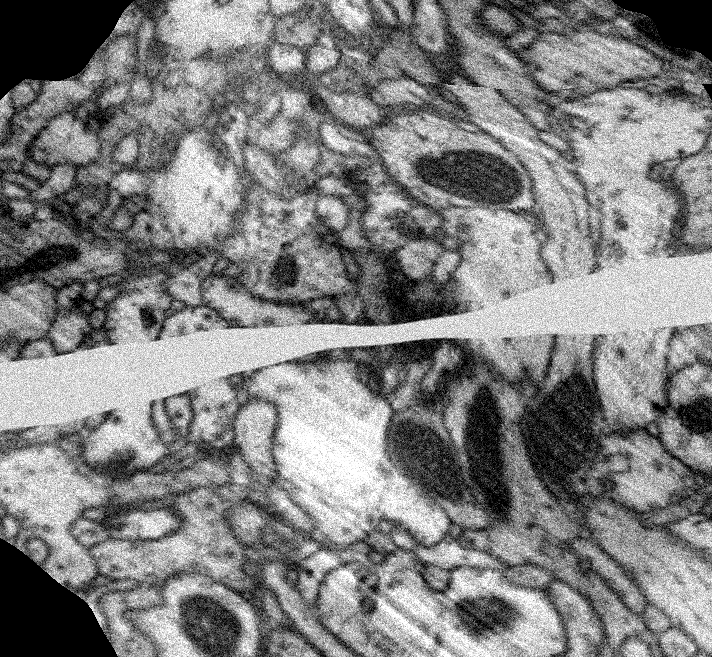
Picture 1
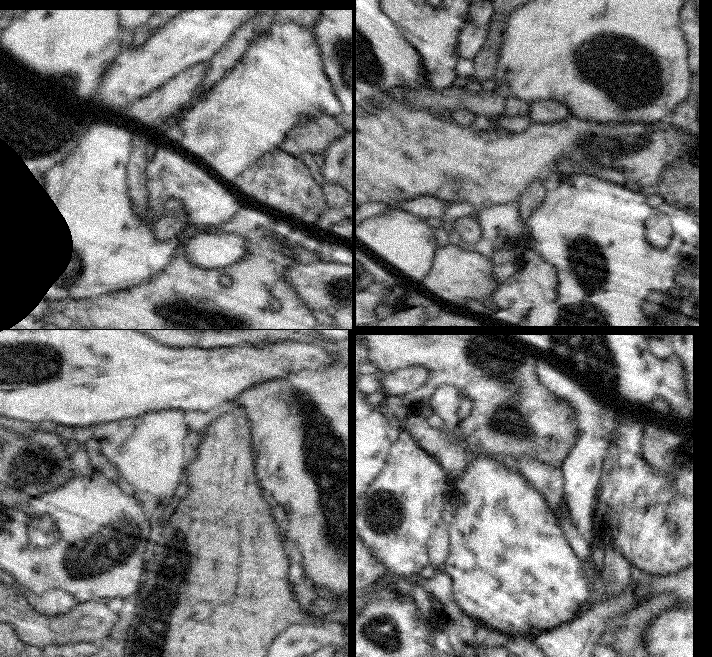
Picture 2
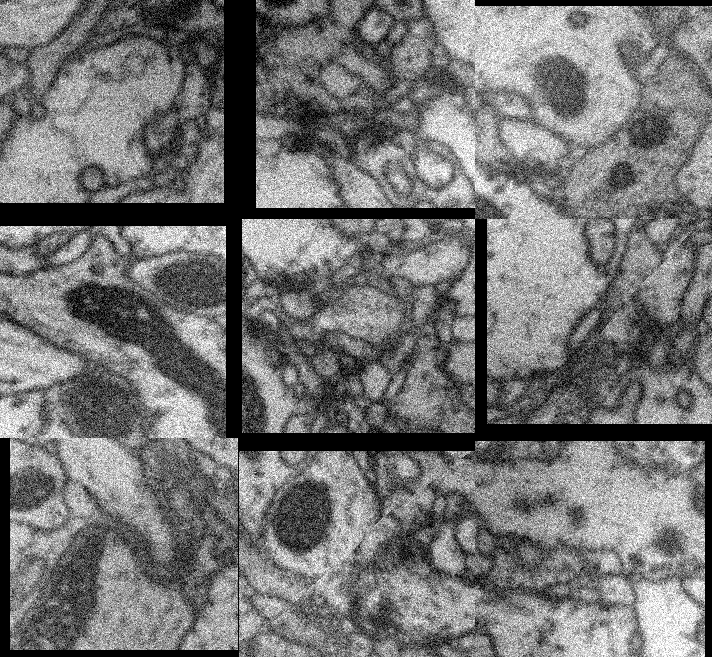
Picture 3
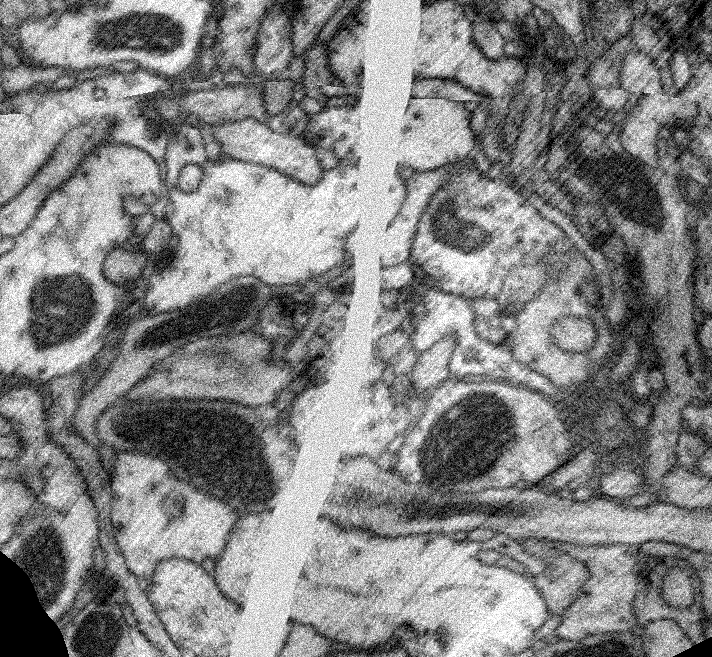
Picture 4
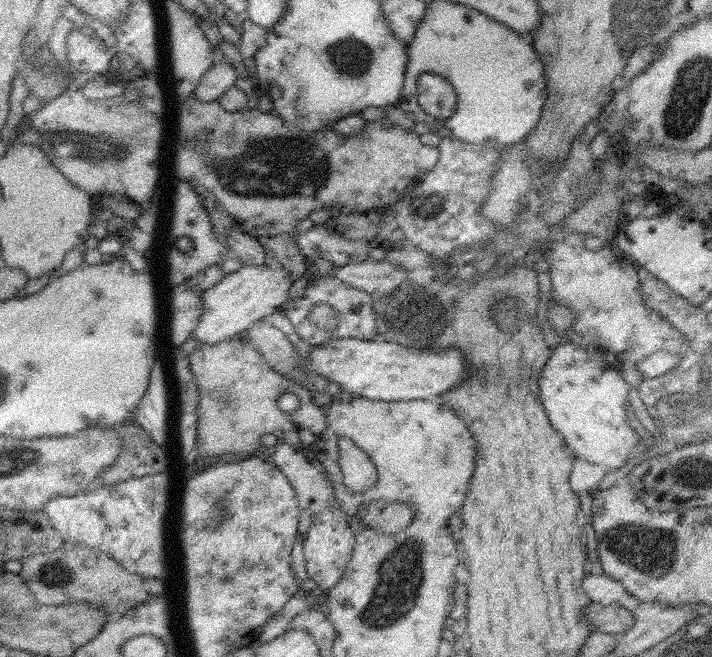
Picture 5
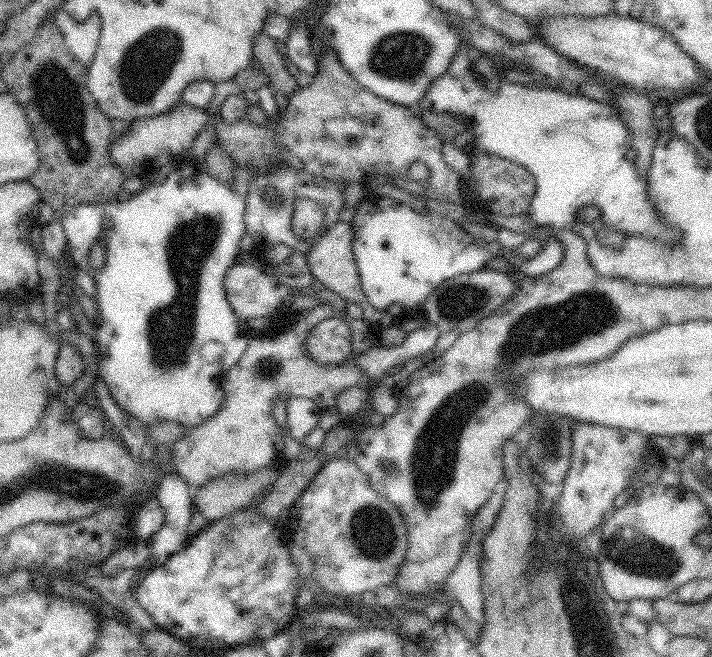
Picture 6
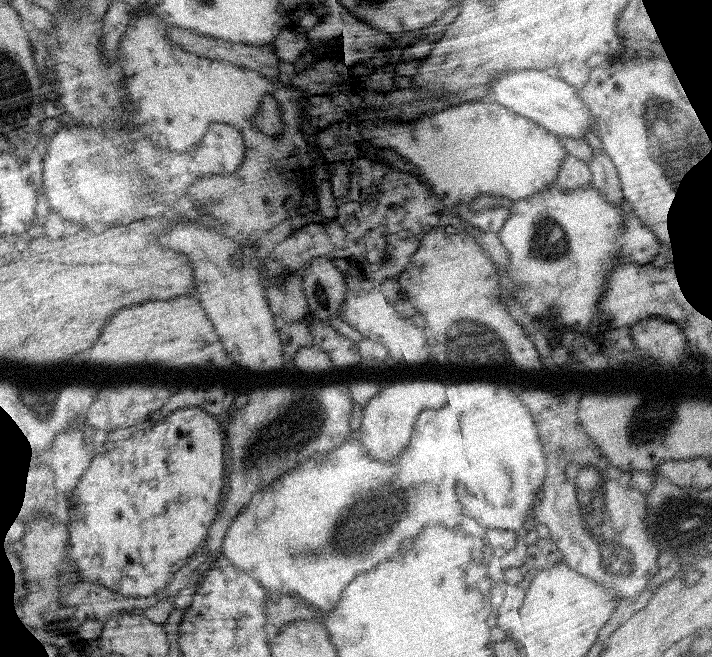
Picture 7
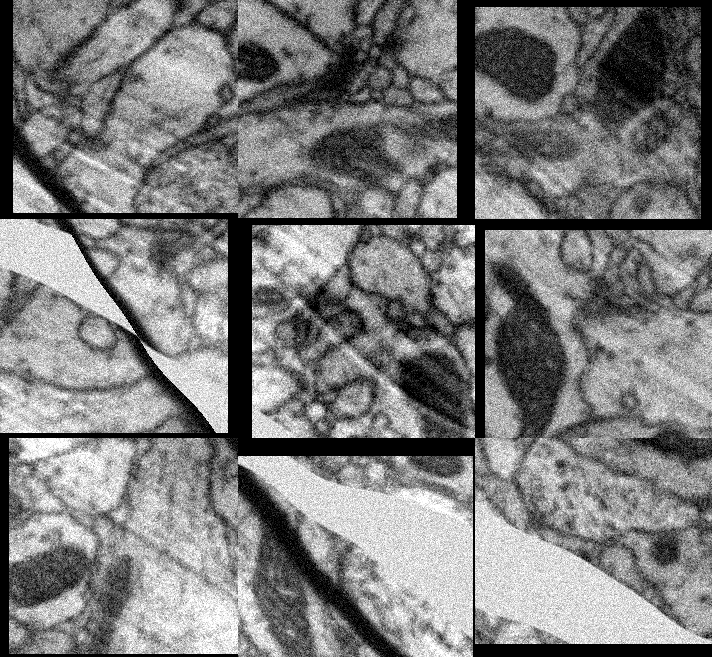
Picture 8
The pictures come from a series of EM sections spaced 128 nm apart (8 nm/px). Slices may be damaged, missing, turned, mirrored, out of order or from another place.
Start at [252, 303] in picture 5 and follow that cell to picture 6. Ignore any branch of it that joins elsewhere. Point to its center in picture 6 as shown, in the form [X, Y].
[332, 263]

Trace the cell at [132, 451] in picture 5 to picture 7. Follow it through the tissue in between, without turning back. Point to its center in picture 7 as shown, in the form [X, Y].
[280, 608]

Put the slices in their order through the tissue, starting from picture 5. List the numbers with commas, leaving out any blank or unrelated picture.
5, 7, 8, 2, 6, 3, 1, 4

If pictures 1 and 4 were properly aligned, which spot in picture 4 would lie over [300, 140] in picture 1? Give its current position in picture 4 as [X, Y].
[567, 326]

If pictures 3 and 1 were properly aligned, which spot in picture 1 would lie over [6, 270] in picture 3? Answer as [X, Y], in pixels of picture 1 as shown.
[566, 591]

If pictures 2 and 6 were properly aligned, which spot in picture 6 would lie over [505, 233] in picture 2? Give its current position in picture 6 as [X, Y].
[269, 228]

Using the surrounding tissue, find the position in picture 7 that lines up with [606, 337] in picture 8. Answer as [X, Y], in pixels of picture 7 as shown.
[426, 585]

